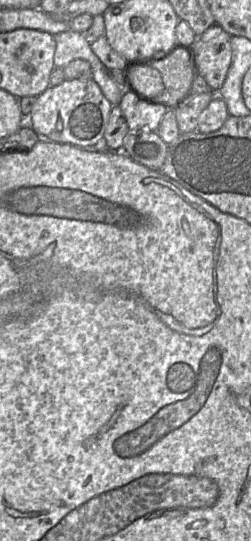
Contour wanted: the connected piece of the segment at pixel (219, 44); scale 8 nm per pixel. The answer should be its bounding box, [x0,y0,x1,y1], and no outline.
[193,24,232,93]

